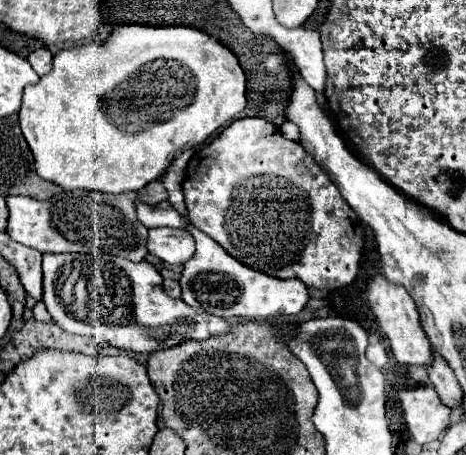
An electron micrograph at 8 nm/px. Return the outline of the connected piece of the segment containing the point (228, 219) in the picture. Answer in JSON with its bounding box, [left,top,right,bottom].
[183,117,364,289]

